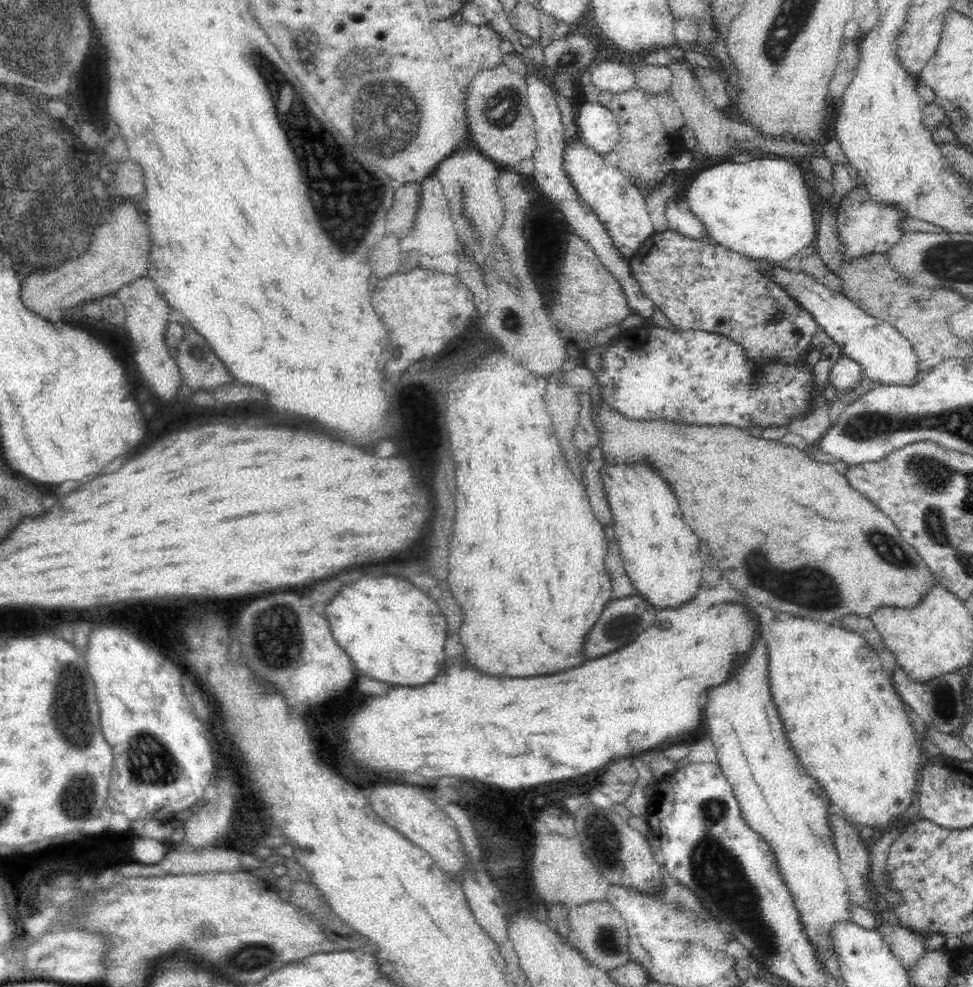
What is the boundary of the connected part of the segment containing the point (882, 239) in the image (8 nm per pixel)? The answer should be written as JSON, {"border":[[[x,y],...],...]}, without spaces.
{"border":[[[859,183],[856,187],[846,192],[840,200],[840,206],[836,210],[838,227],[844,241],[844,258],[861,257],[868,253],[887,253],[896,242],[902,240],[905,231],[901,228],[908,213],[892,203],[880,203],[872,197],[872,193],[864,184]]]}

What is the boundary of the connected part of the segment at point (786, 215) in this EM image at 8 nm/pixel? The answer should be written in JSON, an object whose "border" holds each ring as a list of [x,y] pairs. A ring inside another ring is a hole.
{"border":[[[784,158],[752,160],[746,164],[720,163],[702,170],[688,187],[686,205],[706,225],[710,240],[758,262],[794,263],[798,252],[812,246],[817,237],[818,227],[814,222],[806,180],[802,175],[802,186],[796,186],[796,165]]]}

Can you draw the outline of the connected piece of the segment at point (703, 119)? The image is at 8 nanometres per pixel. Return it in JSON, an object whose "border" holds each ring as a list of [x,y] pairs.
{"border":[[[684,58],[673,59],[668,68],[673,76],[671,96],[675,99],[675,103],[683,112],[683,119],[686,126],[692,128],[693,135],[696,140],[695,151],[704,156],[706,160],[714,160],[720,156],[726,156],[728,152],[736,150],[743,138],[748,136],[748,140],[756,138],[756,132],[751,126],[744,126],[744,123],[734,122],[726,118],[726,115],[716,107],[712,101],[705,97],[702,87],[698,85],[698,81],[694,79],[693,74],[689,71],[692,65],[684,62]]]}

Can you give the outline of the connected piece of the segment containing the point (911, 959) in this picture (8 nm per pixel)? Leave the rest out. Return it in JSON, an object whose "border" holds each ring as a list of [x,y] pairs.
{"border":[[[882,924],[879,932],[904,969],[913,968],[923,958],[925,943],[906,927]]]}

